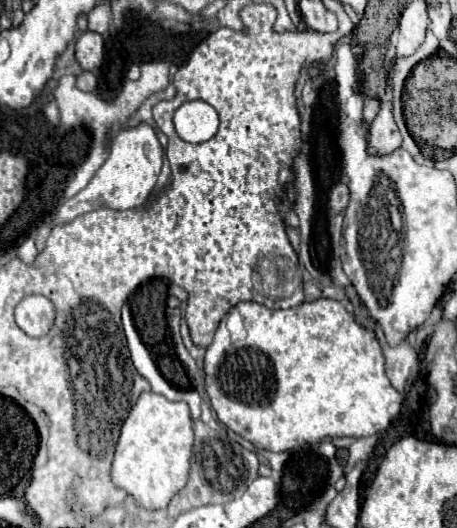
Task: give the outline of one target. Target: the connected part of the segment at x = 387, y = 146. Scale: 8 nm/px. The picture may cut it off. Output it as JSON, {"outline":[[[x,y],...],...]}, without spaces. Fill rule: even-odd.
{"outline":[[[384,98],[368,132],[368,150],[370,154],[392,154],[396,148],[400,148],[400,144],[402,136],[392,116],[392,102]]]}

